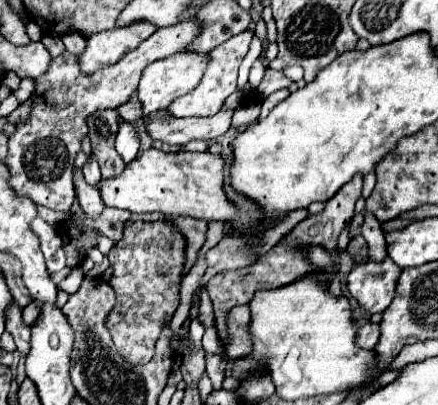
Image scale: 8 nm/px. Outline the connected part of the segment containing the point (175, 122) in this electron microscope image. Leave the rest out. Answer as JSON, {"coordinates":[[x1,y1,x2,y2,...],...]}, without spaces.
{"coordinates":[[222,109,212,117,186,117,186,119,174,119,174,117,160,117,160,119,148,119,146,131,152,139,166,141,170,145,186,145,194,139,216,139,224,135,230,129,232,109]]}

